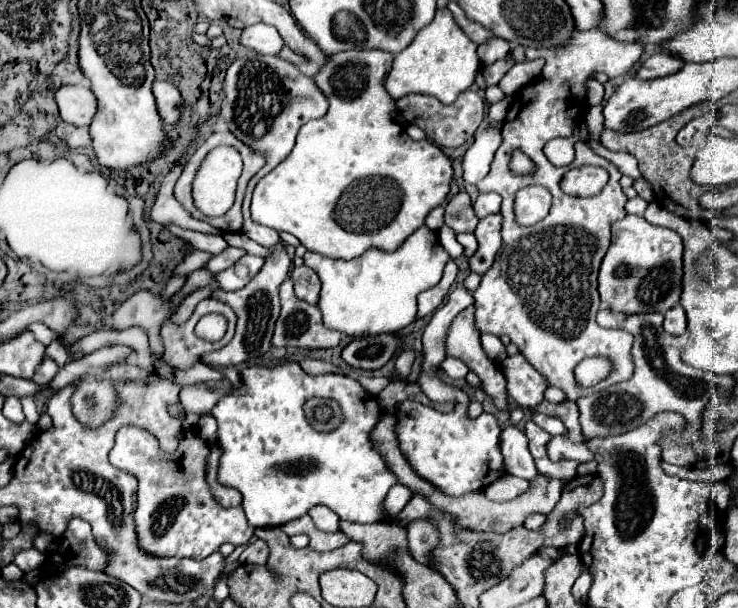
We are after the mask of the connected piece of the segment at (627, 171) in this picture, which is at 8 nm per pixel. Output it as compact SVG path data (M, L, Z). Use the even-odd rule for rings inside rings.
M591 142L591 148L593 148L599 156L607 158L609 162L613 162L613 164L621 170L621 174L631 176L633 180L639 180L639 178L641 178L641 172L639 172L639 168L637 168L637 160L635 160L631 154L611 152L611 150L607 150L607 148L603 148L603 146L599 146L599 144L595 144L595 142Z

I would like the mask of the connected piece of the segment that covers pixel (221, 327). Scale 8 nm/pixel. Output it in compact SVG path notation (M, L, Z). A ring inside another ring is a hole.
M207 314L199 320L199 338L205 338L209 342L217 342L227 332L227 318L221 314Z

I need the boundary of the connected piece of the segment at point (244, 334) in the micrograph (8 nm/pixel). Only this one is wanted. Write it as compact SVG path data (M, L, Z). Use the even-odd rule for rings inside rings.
M275 248L265 256L263 268L251 278L251 282L243 290L221 292L217 296L219 300L229 304L237 312L237 318L239 318L237 320L237 332L235 332L235 338L225 348L201 356L201 362L219 364L219 366L233 366L233 364L247 362L247 360L251 360L255 356L263 356L269 350L273 328L275 328L275 322L279 318L279 308L281 308L281 304L279 304L279 286L287 278L289 266L291 266L289 254L283 248Z

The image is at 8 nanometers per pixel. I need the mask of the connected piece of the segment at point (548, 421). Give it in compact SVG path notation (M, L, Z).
M533 414L533 422L537 426L541 426L545 432L549 432L551 436L563 436L563 434L567 434L567 428L565 428L565 424L559 418L543 416L543 414Z

